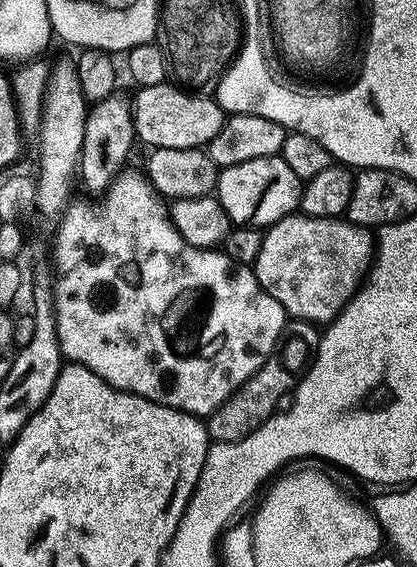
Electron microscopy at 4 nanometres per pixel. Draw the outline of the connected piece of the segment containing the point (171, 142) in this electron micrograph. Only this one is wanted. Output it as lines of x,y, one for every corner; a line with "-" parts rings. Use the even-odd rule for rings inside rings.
174,82
138,88
132,96
134,134
139,141
156,148
202,148
209,145
224,119
224,108
206,94
195,94

